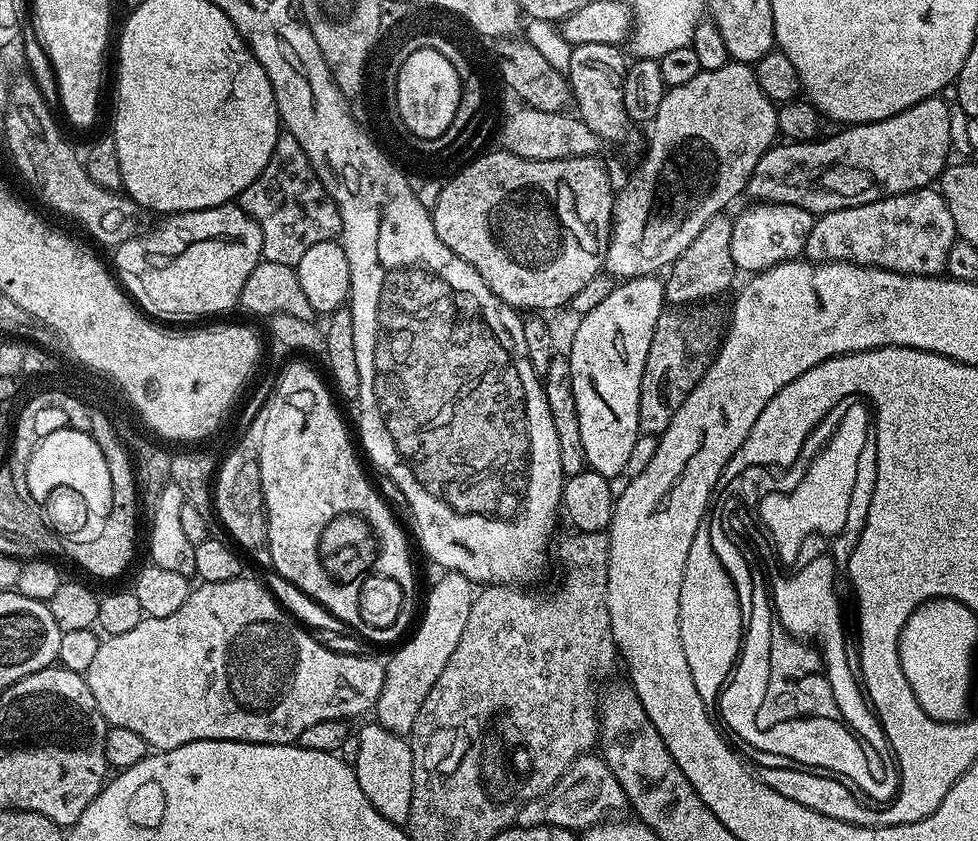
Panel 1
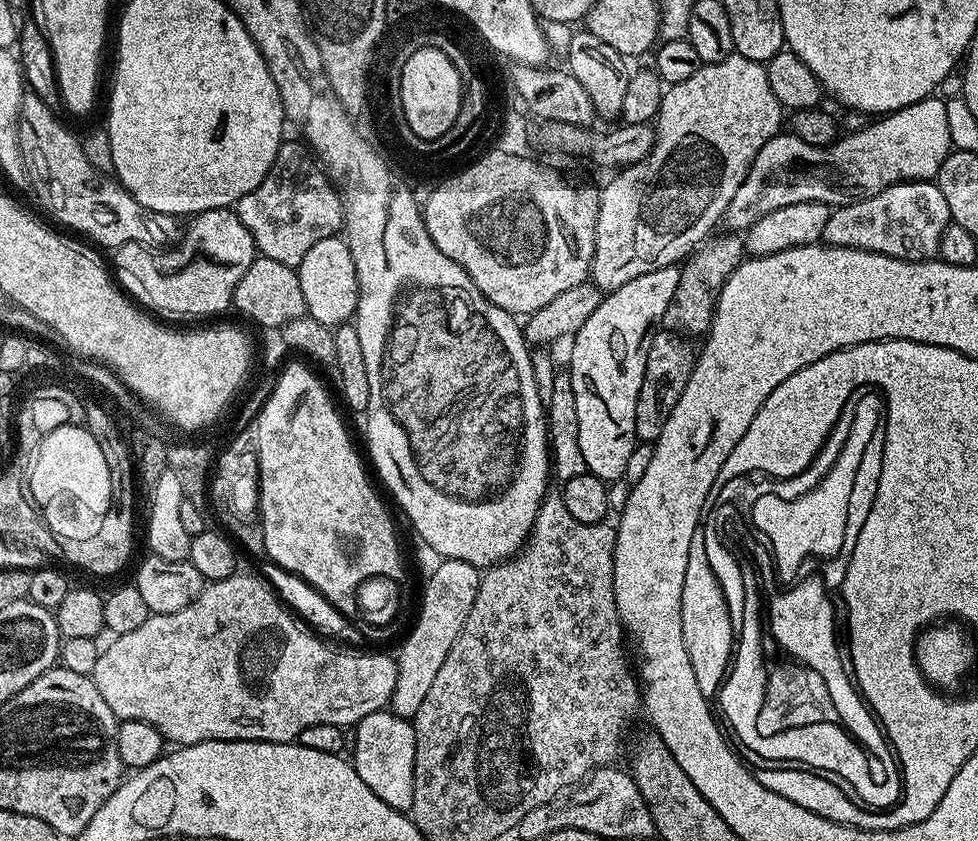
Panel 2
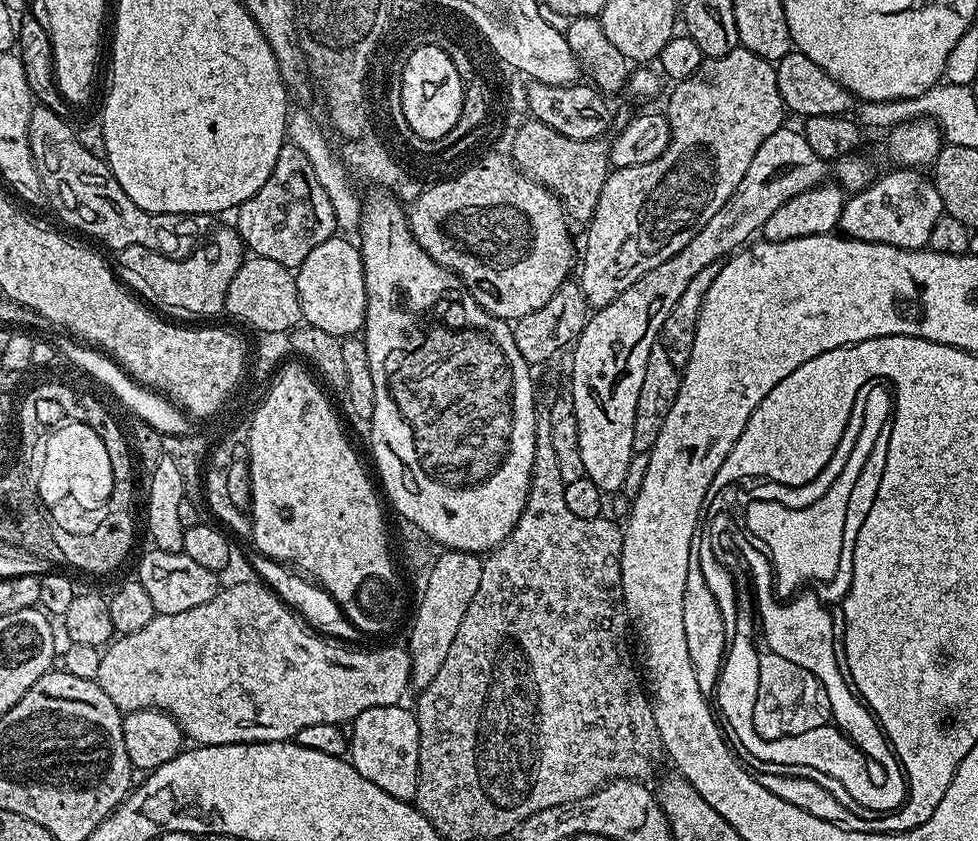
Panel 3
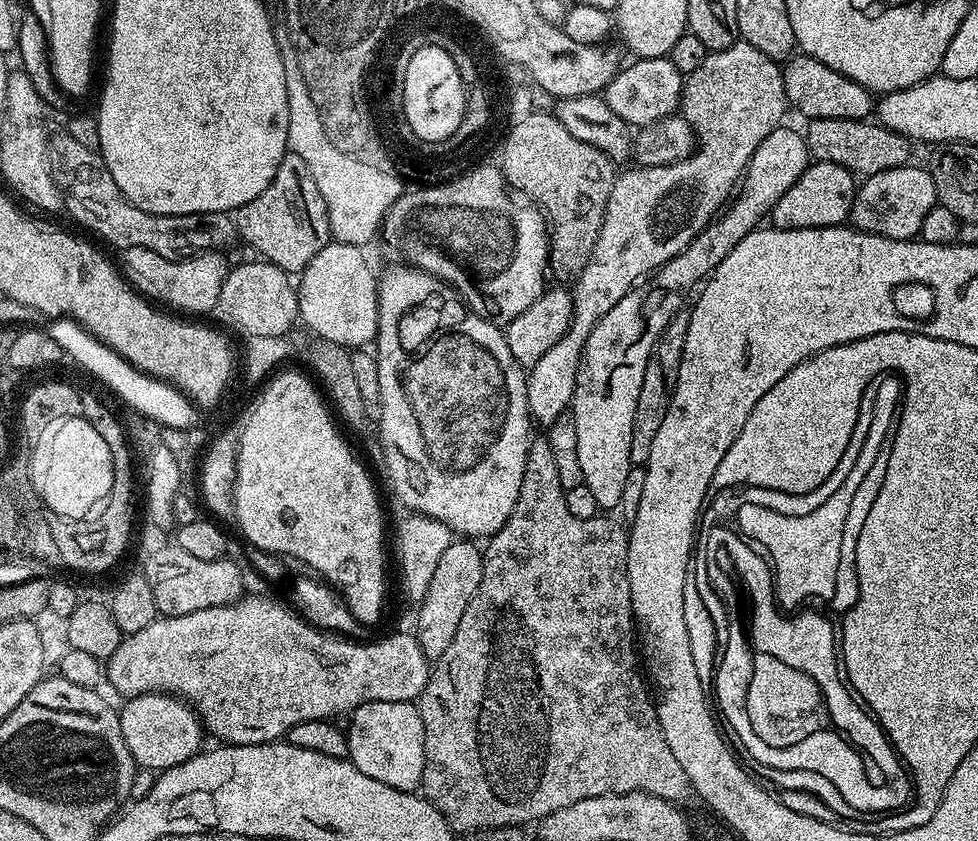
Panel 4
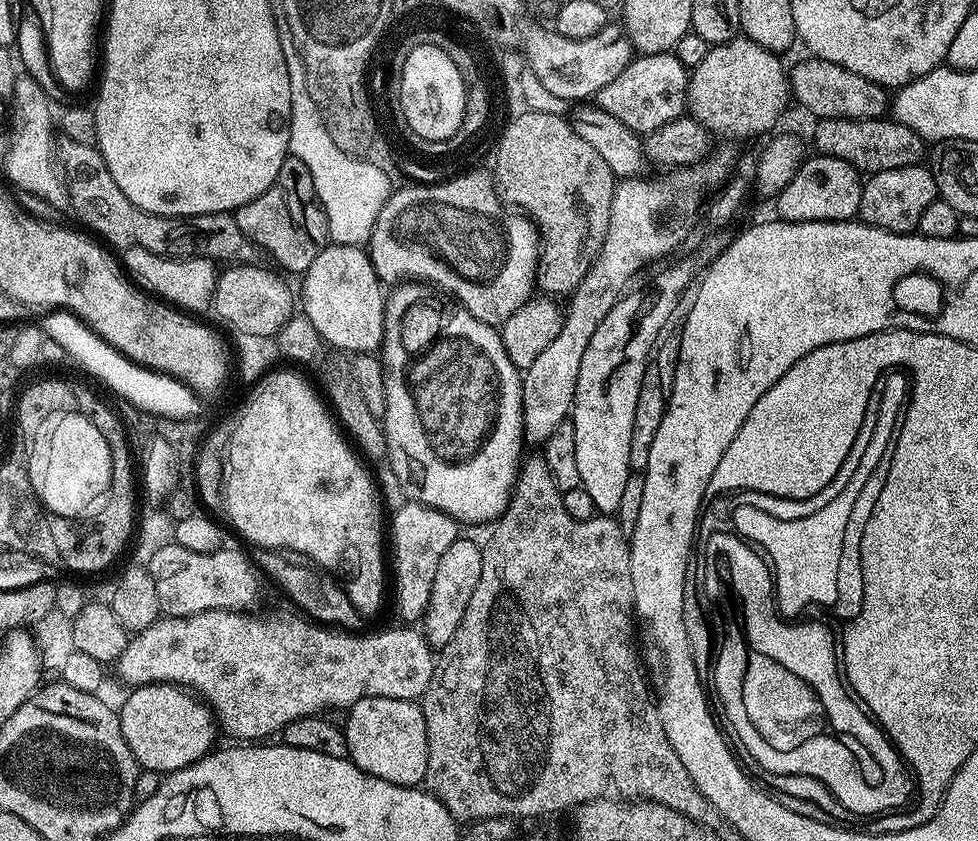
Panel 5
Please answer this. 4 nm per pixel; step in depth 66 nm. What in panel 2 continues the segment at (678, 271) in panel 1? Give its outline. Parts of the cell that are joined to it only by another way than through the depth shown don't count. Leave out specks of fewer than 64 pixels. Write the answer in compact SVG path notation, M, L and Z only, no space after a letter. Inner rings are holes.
M713 235L699 245L683 261L680 268L678 288L675 298L663 314L661 327L673 334L691 336L690 334L703 335L707 333L712 321L713 310L716 307L716 299L720 294L726 278L746 258L746 244L739 235L728 236Z

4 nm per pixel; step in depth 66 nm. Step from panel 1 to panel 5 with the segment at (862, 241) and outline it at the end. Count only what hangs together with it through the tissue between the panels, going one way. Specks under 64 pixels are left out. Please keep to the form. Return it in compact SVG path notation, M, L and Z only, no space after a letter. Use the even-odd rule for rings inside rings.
M915 164L902 166L898 170L882 170L871 173L864 180L858 216L865 224L873 224L882 230L912 234L920 227L922 210L926 210L926 206L930 206L930 202L934 202L937 198L931 167Z

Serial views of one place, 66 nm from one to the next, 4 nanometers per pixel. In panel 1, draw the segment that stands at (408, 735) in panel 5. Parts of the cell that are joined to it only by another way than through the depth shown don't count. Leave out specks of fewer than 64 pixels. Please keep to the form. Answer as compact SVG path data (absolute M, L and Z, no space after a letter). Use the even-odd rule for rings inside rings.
M378 722L359 729L358 758L354 765L358 786L370 798L374 810L390 822L407 825L412 797L412 746L401 733L386 730Z

